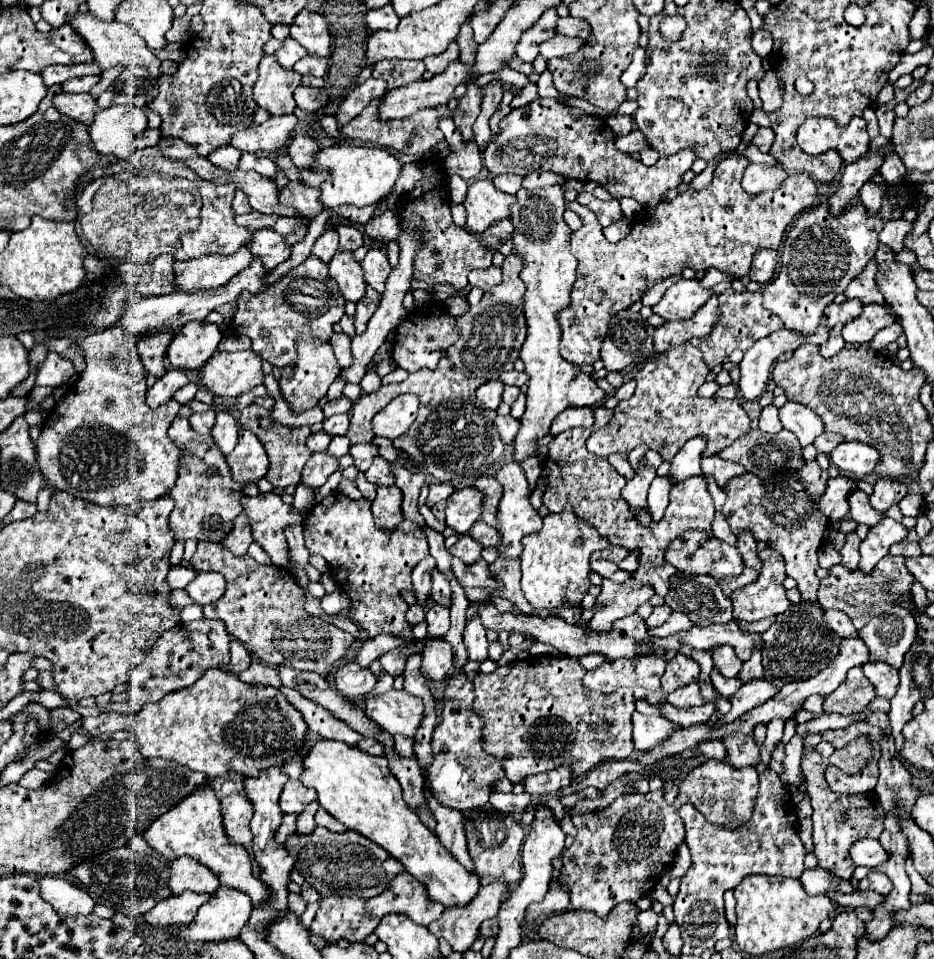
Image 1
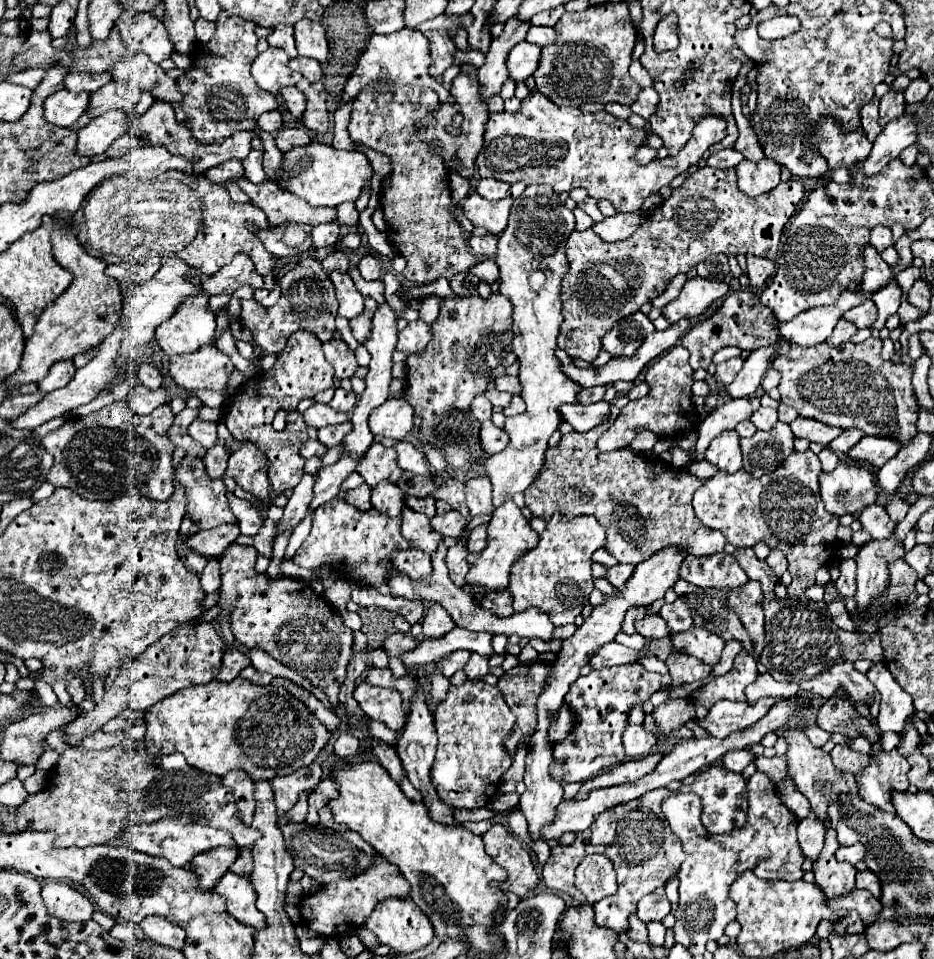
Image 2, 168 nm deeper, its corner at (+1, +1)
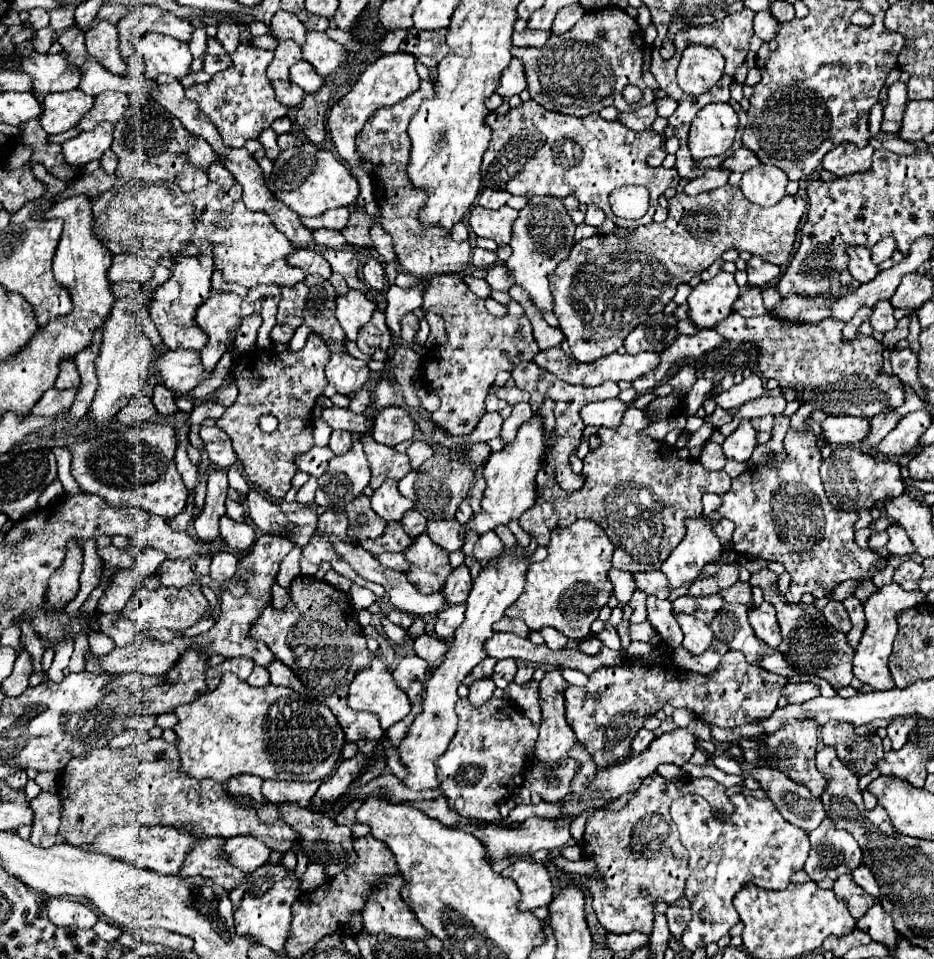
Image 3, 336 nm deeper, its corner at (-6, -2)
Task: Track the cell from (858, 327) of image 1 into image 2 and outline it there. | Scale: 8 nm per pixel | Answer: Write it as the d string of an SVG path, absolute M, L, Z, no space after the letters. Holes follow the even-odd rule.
M888 285L888 287L872 293L872 301L878 307L878 317L870 329L876 329L876 331L884 329L886 319L896 315L896 311L900 307L900 299L902 299L902 289L898 285Z

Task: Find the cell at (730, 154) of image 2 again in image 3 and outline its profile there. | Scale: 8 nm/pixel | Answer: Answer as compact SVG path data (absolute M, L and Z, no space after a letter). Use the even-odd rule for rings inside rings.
M707 170L701 178L695 178L695 180L689 180L683 188L687 194L703 194L703 192L709 192L709 190L715 190L715 188L721 188L721 184L727 184L727 178L729 178L729 172L725 170Z

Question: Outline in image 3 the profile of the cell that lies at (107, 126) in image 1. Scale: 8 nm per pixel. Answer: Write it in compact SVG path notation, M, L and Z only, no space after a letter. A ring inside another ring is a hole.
M103 122L91 132L81 132L79 136L63 142L65 162L71 166L85 166L91 160L101 160L103 152L111 148L113 124Z

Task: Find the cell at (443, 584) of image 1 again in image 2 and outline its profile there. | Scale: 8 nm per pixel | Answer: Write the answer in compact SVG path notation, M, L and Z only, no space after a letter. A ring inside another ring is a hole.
M418 549L400 553L396 551L390 559L402 573L408 573L408 577L412 577L414 581L426 581L428 577L432 577L432 563L428 553L420 553Z

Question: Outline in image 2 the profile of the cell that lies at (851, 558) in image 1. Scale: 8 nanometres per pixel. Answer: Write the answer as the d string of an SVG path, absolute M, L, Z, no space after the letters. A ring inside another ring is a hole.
M842 559L838 563L840 577L836 579L838 593L842 597L852 597L856 593L856 561L854 559Z

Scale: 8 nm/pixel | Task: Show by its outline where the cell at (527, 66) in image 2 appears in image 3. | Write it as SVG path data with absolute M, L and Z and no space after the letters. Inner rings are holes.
M513 58L511 64L503 70L503 76L499 76L499 88L497 94L503 98L511 98L513 94L521 94L527 88L525 74L523 74L523 64Z

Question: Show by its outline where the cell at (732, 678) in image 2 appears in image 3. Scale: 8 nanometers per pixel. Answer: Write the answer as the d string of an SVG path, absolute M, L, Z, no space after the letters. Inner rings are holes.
M653 648L649 658L625 660L617 668L599 668L589 674L589 682L585 686L569 684L565 688L563 696L569 726L577 734L577 740L589 750L599 770L631 756L631 740L635 738L635 732L639 732L645 720L655 716L663 704L687 708L697 716L705 714L705 722L719 728L765 720L777 708L789 704L781 692L781 688L787 686L787 678L759 666L751 666L741 652L729 650L721 658L719 668L709 674L709 682L705 686L695 684L691 678L679 678L677 672L667 670L657 660L669 660L669 652Z

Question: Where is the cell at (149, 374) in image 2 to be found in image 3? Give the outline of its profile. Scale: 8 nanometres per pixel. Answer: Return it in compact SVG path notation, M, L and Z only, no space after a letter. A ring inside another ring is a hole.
M157 386L153 390L153 404L157 408L157 414L167 418L167 416L173 416L177 412L177 406L175 406L175 396L163 388L163 386Z

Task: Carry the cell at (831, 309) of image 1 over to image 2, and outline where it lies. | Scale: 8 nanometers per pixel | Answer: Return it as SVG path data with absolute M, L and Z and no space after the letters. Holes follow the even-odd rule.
M868 299L868 301L864 301L864 303L860 303L860 305L852 307L852 309L848 309L848 311L842 315L842 319L852 321L858 329L870 327L870 325L874 323L874 319L876 319L876 307L874 307L874 303Z

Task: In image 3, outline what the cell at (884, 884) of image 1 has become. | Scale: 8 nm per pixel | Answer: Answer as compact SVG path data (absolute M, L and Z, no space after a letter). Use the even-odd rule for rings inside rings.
M861 864L859 868L855 868L855 872L853 872L851 876L853 876L855 884L859 884L859 886L861 886L865 892L869 892L873 898L879 896L879 886L877 886L871 870L869 870L865 864Z

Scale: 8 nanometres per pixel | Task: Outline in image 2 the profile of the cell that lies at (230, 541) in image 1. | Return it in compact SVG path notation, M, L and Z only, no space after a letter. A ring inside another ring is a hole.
M232 523L232 525L220 525L216 529L198 531L196 535L192 535L188 539L188 545L200 555L220 557L228 551L230 545L236 543L238 537L240 537L240 527L236 523Z

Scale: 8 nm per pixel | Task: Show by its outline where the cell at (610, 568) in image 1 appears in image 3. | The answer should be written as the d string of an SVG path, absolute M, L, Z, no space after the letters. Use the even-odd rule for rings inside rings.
M647 570L647 572L637 572L635 576L635 584L639 590L647 592L647 594L655 594L661 600L667 600L671 594L667 576L663 576L663 572L659 570Z

